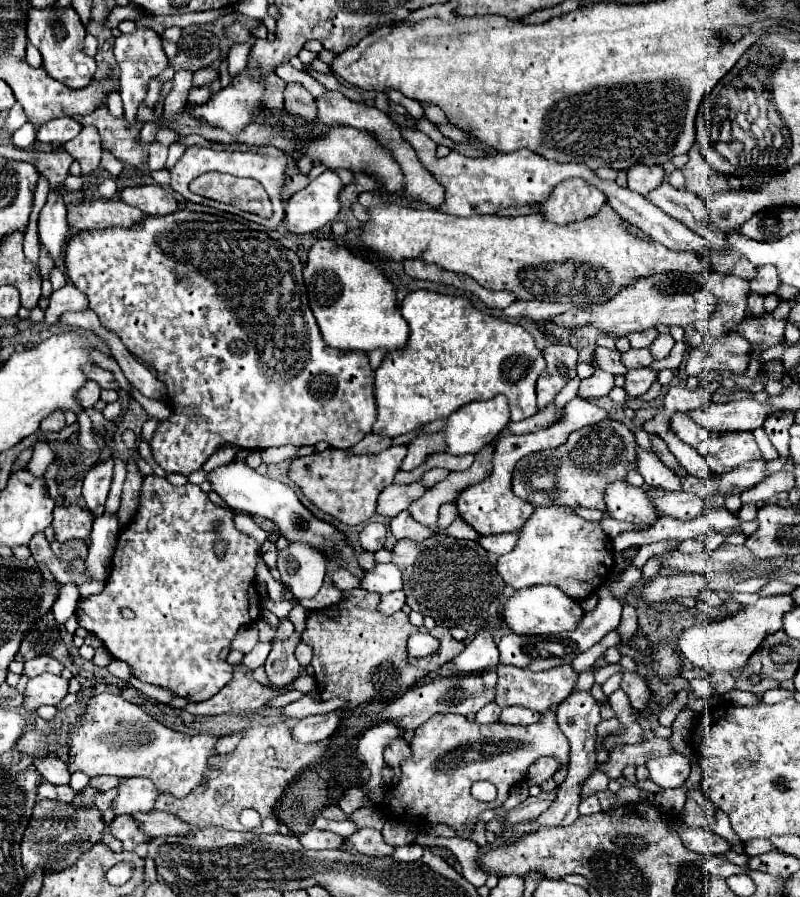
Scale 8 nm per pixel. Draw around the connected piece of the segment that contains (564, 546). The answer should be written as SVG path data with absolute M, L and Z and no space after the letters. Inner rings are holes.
M564 505L536 507L524 523L516 547L500 555L496 571L506 585L520 589L536 583L554 583L572 599L586 599L608 581L614 569L612 541L604 535L596 521L586 521Z

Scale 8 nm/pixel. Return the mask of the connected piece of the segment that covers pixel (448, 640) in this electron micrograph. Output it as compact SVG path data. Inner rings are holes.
M352 589L346 591L342 603L308 613L302 639L314 651L312 667L322 701L340 697L348 703L346 709L356 709L370 701L398 699L418 681L438 675L444 663L464 651L464 641L456 641L448 627L434 627L428 633L440 639L440 649L422 659L410 659L406 655L406 641L412 633L418 633L420 627L414 627L404 611L394 615L380 613L378 603L378 593Z

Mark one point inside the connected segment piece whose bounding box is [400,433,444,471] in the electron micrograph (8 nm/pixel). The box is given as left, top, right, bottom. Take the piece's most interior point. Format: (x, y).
(421, 446)

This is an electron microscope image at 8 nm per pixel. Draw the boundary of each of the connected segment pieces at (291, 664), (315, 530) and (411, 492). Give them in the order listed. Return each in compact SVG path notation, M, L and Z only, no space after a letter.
M294 633L290 639L272 645L272 651L266 659L268 687L272 689L286 687L300 675L300 663L294 657L294 647L298 643L300 643L300 637Z
M232 461L224 467L214 469L208 475L214 491L234 509L246 515L258 515L264 519L270 519L276 523L280 535L288 541L288 543L308 543L312 547L316 547L324 559L326 559L326 567L328 567L328 577L332 577L332 573L336 569L346 569L348 563L352 559L356 559L356 551L354 547L348 543L348 537L338 531L332 523L326 523L322 519L318 519L316 515L312 515L298 499L298 495L294 493L294 489L278 479L270 479L264 477L260 473L256 473L254 469L246 467L244 461Z
M422 481L410 483L410 485L390 485L384 489L378 497L378 513L386 517L394 517L400 511L408 509L412 501L420 499L430 487L426 487Z

